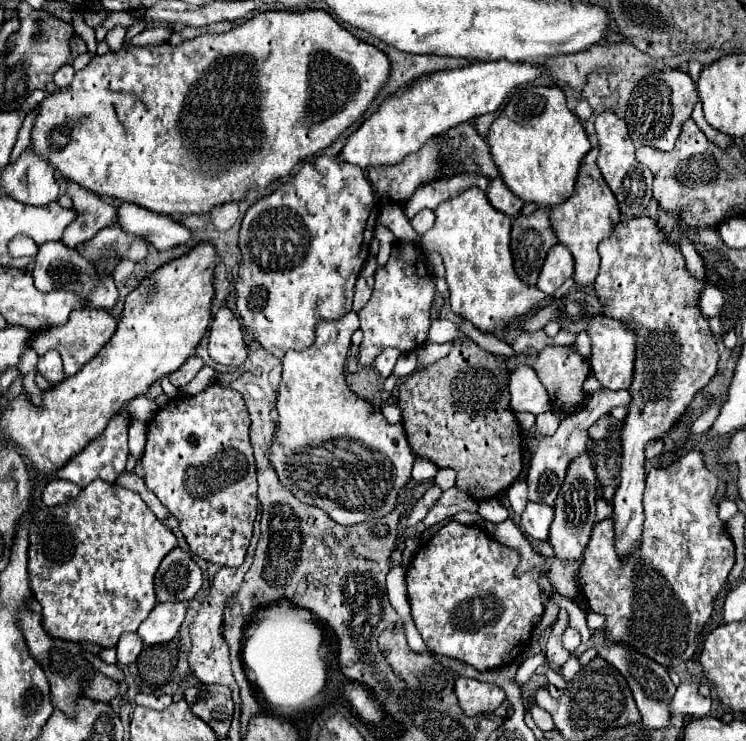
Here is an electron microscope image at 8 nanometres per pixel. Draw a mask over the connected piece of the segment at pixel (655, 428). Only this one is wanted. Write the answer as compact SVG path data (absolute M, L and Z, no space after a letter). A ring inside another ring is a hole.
M651 218L619 222L613 236L599 244L599 256L601 270L595 280L595 292L605 304L605 314L629 322L637 332L635 378L629 388L631 404L621 432L621 484L613 498L615 550L619 560L627 564L641 550L643 448L649 440L665 438L685 414L693 396L709 384L717 372L719 352L707 320L697 310L701 284L687 272L683 254L661 236L659 226Z

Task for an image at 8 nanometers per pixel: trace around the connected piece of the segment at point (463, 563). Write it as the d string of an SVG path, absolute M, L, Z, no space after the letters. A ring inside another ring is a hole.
M447 522L435 536L431 536L431 540L415 552L407 570L407 596L411 604L411 616L427 648L435 654L467 662L475 670L493 670L517 660L517 656L529 646L531 632L543 616L543 600L537 584L537 574L527 572L525 576L517 578L517 564L517 550L499 544L479 526Z

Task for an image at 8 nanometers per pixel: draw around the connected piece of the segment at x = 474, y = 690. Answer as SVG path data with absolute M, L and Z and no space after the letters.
M457 678L455 694L459 698L459 706L467 716L491 714L505 700L505 692L499 686L479 682L473 678Z

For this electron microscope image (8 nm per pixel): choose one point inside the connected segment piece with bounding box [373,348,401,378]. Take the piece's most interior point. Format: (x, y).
(384, 363)

